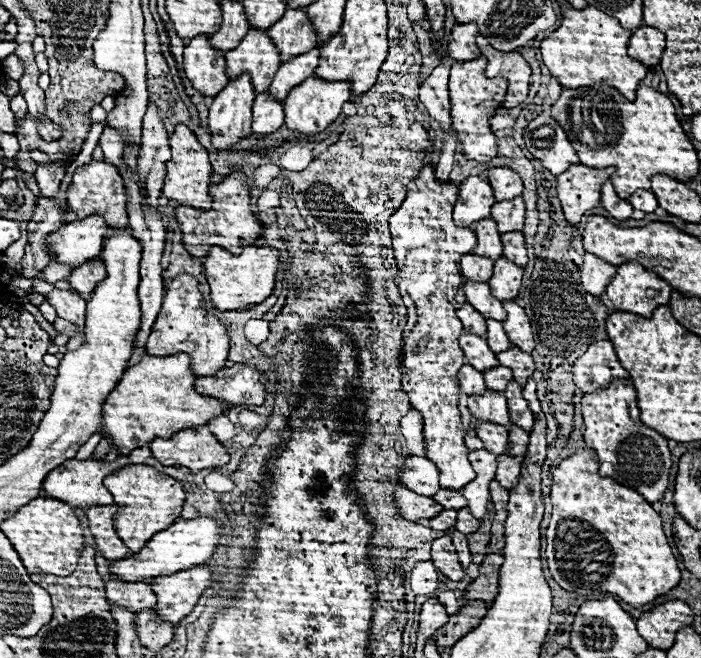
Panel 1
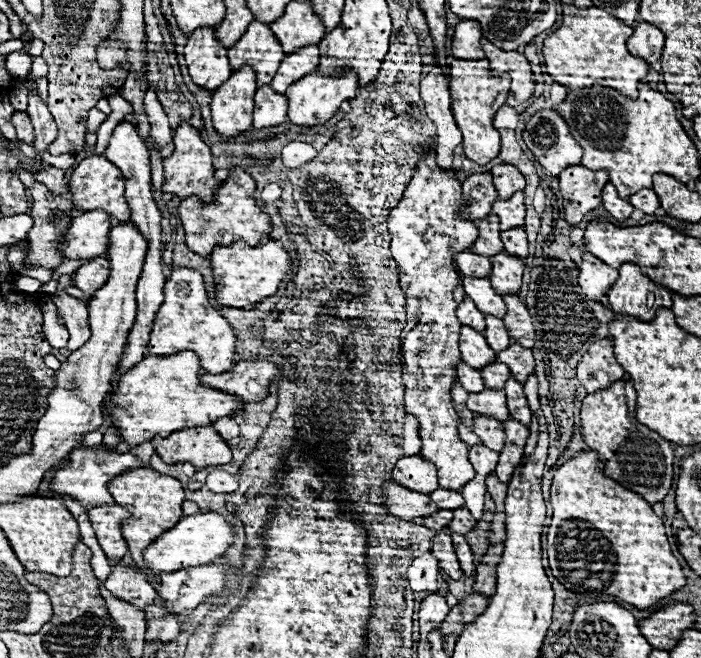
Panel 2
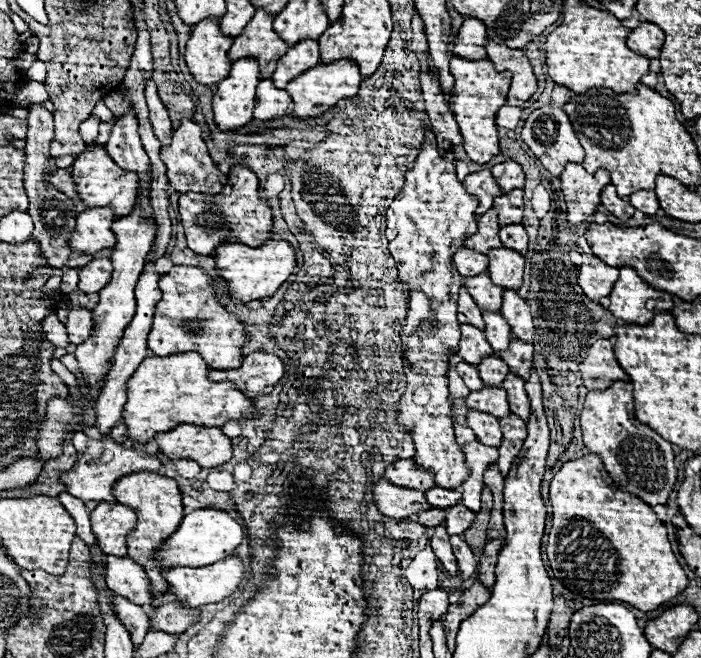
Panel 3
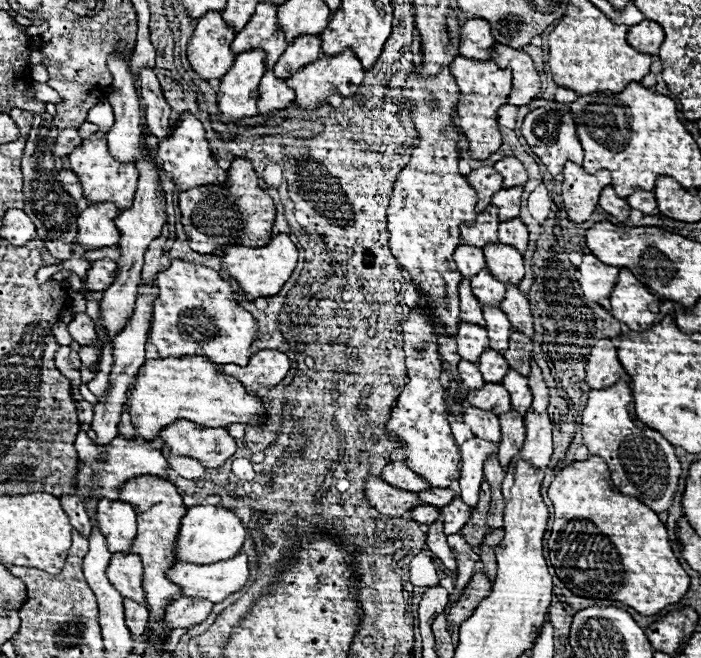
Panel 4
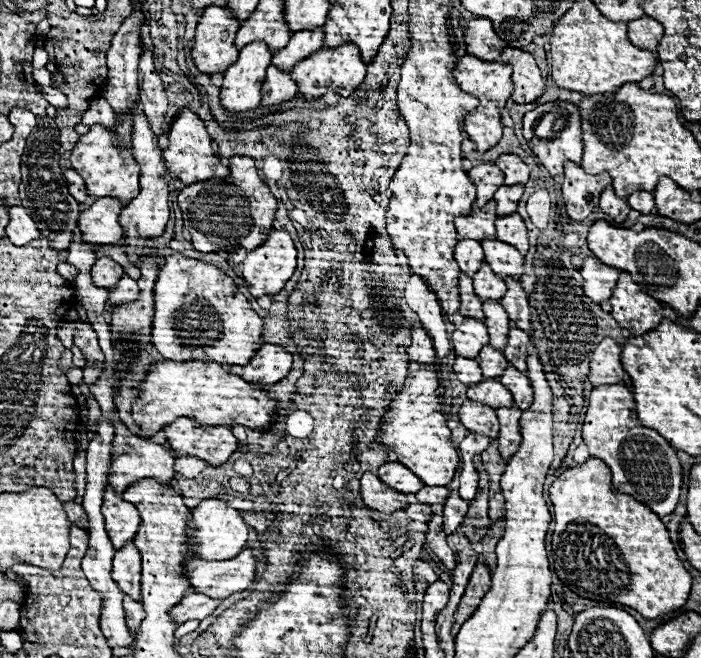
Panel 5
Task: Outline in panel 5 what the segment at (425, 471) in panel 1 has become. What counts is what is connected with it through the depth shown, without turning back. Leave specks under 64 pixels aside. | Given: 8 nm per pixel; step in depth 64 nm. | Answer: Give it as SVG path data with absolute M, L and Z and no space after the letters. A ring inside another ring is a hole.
M386 462L380 466L378 476L386 486L404 494L416 494L420 488L424 488L424 482L418 480L418 476L404 468L400 462Z

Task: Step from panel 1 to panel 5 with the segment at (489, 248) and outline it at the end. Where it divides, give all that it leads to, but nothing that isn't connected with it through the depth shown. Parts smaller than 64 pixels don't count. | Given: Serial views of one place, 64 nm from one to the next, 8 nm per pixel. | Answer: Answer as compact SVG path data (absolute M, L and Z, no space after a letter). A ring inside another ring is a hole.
M490 200L484 208L474 208L470 216L456 218L456 230L468 240L496 240L496 202Z

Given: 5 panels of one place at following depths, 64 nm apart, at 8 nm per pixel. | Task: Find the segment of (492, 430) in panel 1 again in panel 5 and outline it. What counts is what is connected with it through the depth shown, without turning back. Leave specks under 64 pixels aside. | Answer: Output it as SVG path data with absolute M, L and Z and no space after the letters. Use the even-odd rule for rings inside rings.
M464 400L458 416L470 432L480 432L480 436L488 436L490 440L498 438L498 418L492 408L472 400Z

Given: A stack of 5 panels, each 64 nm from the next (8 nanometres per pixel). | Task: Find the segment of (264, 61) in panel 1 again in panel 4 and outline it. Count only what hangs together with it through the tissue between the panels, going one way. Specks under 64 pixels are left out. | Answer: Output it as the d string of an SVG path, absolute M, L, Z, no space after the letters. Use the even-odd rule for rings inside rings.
M260 2L250 22L244 26L242 32L236 34L230 46L232 52L238 56L240 52L246 52L248 48L264 48L266 70L274 68L276 60L280 58L280 52L284 52L284 48L288 46L276 20L278 20L276 6L268 2Z

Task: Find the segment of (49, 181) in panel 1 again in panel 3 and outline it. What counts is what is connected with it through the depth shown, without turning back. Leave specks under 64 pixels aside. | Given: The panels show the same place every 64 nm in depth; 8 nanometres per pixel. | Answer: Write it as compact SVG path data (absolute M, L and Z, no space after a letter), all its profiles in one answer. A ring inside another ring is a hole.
M56 170L52 174L48 174L48 180L52 182L52 186L60 192L64 192L68 198L78 198L78 192L76 192L76 186L72 182L72 176L68 170Z

